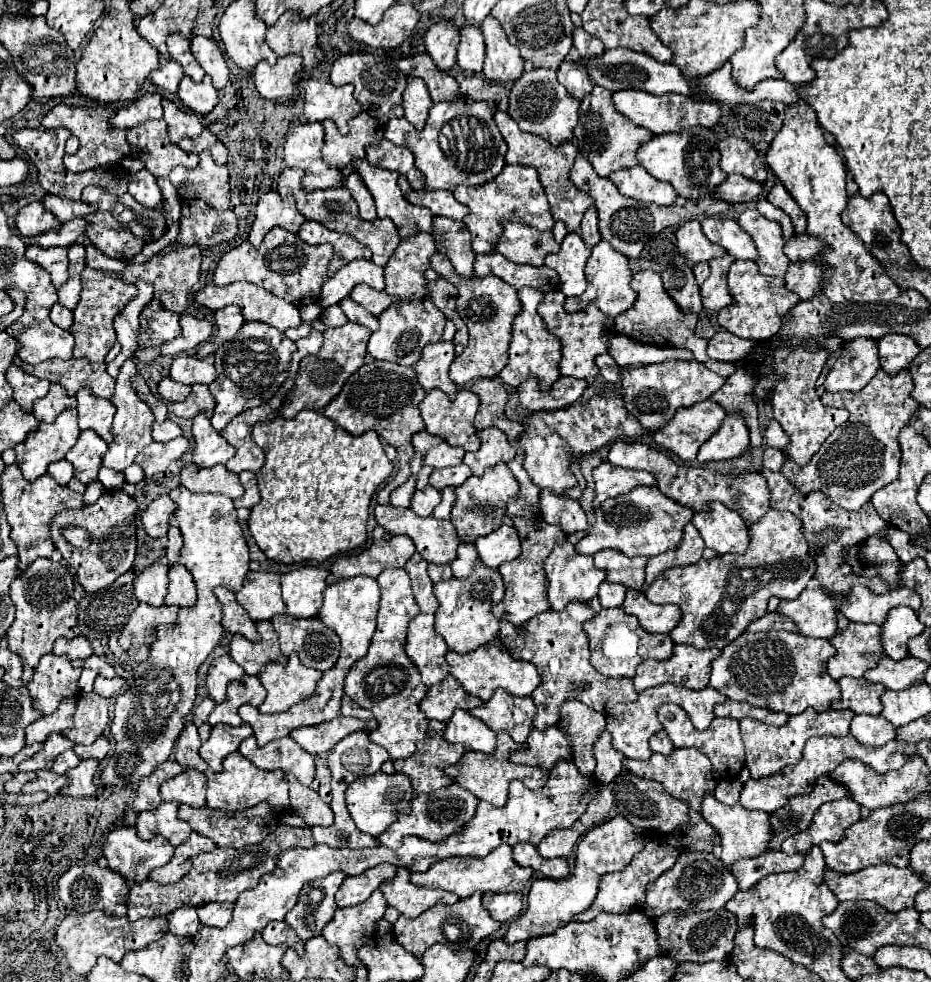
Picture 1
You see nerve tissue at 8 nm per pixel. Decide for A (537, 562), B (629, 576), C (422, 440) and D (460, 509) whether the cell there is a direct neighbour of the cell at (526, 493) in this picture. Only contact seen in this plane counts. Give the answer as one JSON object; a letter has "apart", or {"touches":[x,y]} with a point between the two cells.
{"A":{"touches":[521,515]},"B":"apart","C":"apart","D":{"touches":[515,493]}}

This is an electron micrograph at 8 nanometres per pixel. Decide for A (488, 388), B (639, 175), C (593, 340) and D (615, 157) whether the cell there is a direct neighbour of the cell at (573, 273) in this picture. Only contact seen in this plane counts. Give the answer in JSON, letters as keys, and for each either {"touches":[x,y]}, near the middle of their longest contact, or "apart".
{"A":"apart","B":"apart","C":{"touches":[562,292]},"D":"apart"}

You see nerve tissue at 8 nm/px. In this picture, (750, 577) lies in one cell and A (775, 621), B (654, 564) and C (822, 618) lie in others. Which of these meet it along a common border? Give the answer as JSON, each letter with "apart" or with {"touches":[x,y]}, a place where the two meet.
{"A":{"touches":[758,618]},"B":{"touches":[673,567]},"C":{"touches":[795,597]}}

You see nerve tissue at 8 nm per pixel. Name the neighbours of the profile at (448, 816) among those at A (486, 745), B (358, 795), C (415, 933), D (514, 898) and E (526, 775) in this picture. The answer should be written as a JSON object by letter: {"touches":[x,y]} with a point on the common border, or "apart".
{"A":"apart","B":{"touches":[396,814]},"C":"apart","D":"apart","E":{"touches":[467,791]}}

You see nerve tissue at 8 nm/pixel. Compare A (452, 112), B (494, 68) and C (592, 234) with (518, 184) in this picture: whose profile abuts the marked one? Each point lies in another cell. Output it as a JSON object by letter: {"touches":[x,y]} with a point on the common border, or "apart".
{"A":{"touches":[481,183]},"B":"apart","C":"apart"}

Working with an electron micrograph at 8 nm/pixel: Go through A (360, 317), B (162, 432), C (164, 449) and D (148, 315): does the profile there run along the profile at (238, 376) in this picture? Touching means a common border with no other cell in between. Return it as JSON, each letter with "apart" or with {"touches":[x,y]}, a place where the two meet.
{"A":"apart","B":"apart","C":"apart","D":"apart"}

